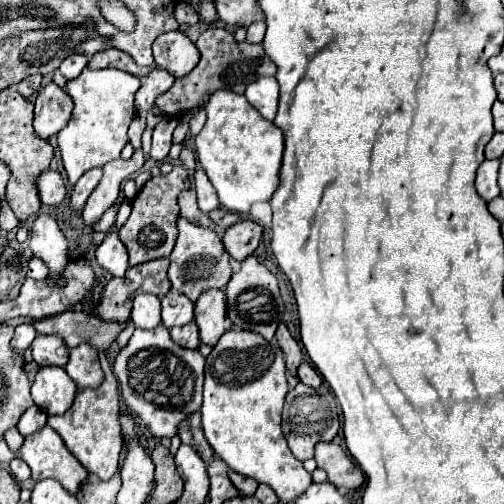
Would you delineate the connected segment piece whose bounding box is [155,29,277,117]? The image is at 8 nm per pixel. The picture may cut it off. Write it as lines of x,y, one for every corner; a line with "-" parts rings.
207,29
197,39
197,49
201,51
201,61
197,67
185,75
175,79
173,87
157,99
155,107
159,107
169,117
179,117
183,113
189,113
193,107
203,103
203,97
217,91
217,89
229,89
233,93
243,93
249,83
253,83
259,77
273,77
277,67
265,53
263,45
251,45
247,41
239,43
235,41
233,33
227,29

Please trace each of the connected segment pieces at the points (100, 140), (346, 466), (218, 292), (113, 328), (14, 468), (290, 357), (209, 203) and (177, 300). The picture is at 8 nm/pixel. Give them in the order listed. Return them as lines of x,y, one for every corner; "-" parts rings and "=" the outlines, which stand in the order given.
89,67
75,79
65,85
65,91
71,95
75,107
69,123
57,133
57,143
61,149
63,165
67,171
69,183
77,183
77,179
93,169
103,167
111,159
119,159
121,149
129,143
127,127
135,117
133,97
141,81
119,69
99,69
93,71
=
317,443
315,461
327,473
327,479
343,491
355,491
365,481
363,471
337,443
=
209,289
195,301
195,323
199,327
201,343
211,347
231,329
223,289
=
65,311
61,315
45,317
41,321
33,321
33,327
41,335
61,335
69,347
77,347
79,343
89,343
99,351
107,351
117,335
129,323
111,323
101,321
85,311
=
15,459
9,463
11,467
11,475
17,479
17,481
27,481
31,477
31,469
21,461
21,459
=
281,323
279,325
279,329
277,329
277,343
279,343
279,347
281,347
281,351
283,351
283,355
285,355
285,363
287,363
287,371
291,373
291,375
297,375
297,367
299,367
299,363
303,361
303,351
301,351
301,345
291,337
291,333
287,331
287,327
285,327
285,323
=
203,169
195,171
195,191
197,191
197,203
199,209
203,213
209,213
213,209
219,207
219,199
217,199
217,191
213,189
213,185
209,183
207,175
=
169,291
163,297
163,325
175,327
175,325
187,325
193,321
193,303
189,297
181,295
179,291

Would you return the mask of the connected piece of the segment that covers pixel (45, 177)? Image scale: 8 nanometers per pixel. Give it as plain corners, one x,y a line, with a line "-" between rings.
45,171
35,179
35,187
39,193
39,199
47,207
55,207
65,199
65,183
59,175
59,171

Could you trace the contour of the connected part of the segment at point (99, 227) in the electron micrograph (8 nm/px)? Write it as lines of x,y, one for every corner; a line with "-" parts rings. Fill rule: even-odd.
111,207
109,211
105,211
105,215
101,215
101,219
93,227
93,231
109,231
115,223
115,211
117,211
117,207

